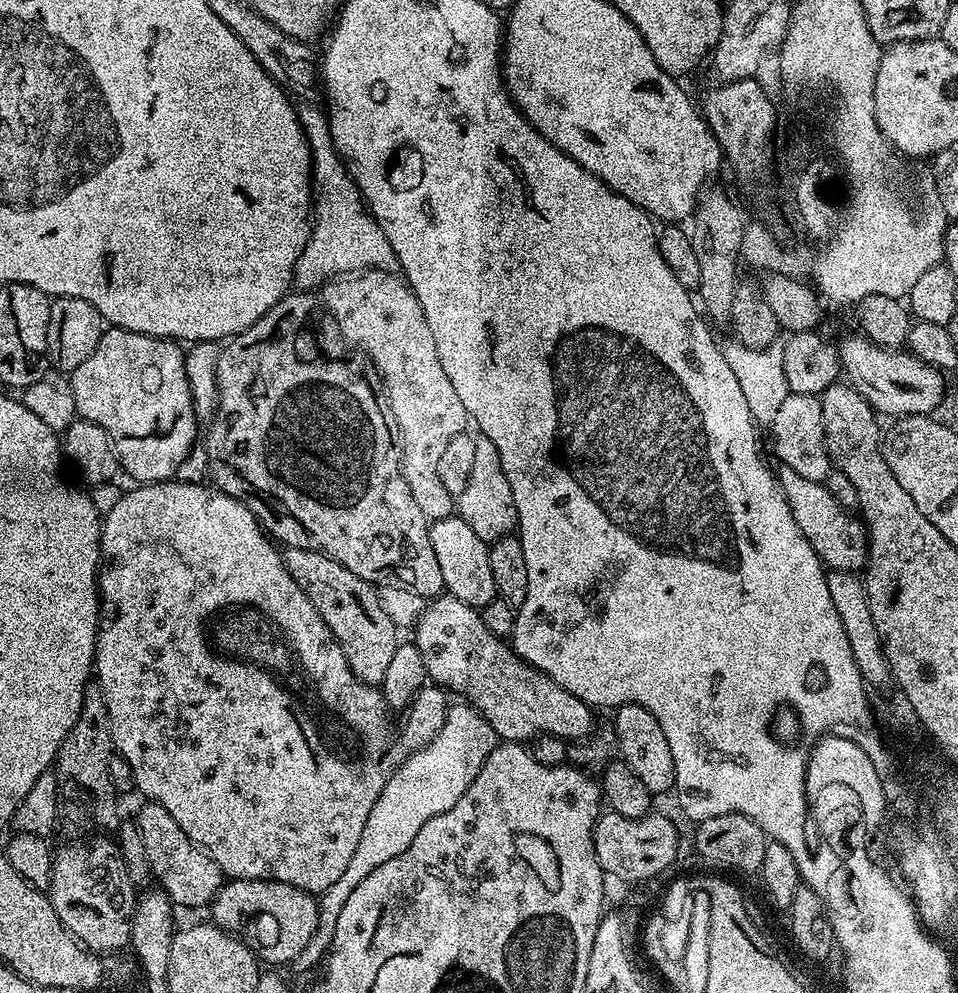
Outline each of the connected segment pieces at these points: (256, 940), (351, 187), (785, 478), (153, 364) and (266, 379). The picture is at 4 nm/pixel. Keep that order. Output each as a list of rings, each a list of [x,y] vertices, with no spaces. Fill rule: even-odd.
[[[229,879],[212,899],[210,911],[212,911],[211,923],[241,940],[256,955],[257,961],[268,966],[291,965],[292,961],[298,958],[298,954],[302,954],[302,950],[306,950],[306,946],[312,943],[312,935],[316,933],[320,917],[320,905],[313,893],[277,880]]]
[[[312,102],[296,104],[296,116],[300,119],[302,130],[312,151],[312,182],[314,192],[314,219],[310,224],[308,241],[298,254],[292,267],[292,284],[297,289],[319,289],[329,280],[362,272],[365,268],[377,268],[383,272],[396,272],[400,267],[390,246],[390,238],[378,226],[378,222],[368,211],[364,199],[360,197],[358,186],[350,178],[346,166],[341,162],[334,138],[323,107]]]
[[[786,467],[779,471],[778,483],[790,506],[790,514],[794,522],[798,522],[798,530],[802,530],[806,542],[810,542],[818,554],[820,563],[837,572],[863,569],[868,559],[868,533],[863,523],[851,511],[845,510],[823,483],[802,478],[802,474],[794,474],[794,470]]]
[[[108,326],[102,338],[98,338],[94,354],[90,354],[82,366],[70,373],[77,417],[94,422],[106,430],[116,456],[120,459],[123,475],[133,476],[136,479],[133,481],[140,484],[157,484],[160,480],[173,479],[197,443],[198,417],[186,378],[185,355],[185,349],[171,338],[147,336],[141,332]]]
[[[300,290],[293,291],[291,294],[285,294],[285,296],[283,296],[268,313],[262,318],[258,318],[258,322],[254,322],[254,326],[250,326],[246,331],[239,332],[237,336],[231,337],[231,339],[220,348],[220,357],[216,359],[216,411],[213,412],[210,417],[210,423],[212,423],[212,425],[208,428],[208,444],[206,443],[206,468],[209,473],[212,471],[211,483],[221,490],[226,489],[229,496],[244,503],[245,506],[255,514],[264,531],[268,533],[273,541],[279,542],[281,545],[290,548],[305,548],[306,550],[314,550],[315,552],[326,554],[330,558],[334,558],[334,562],[346,566],[346,570],[358,574],[358,578],[368,581],[368,583],[373,586],[379,586],[381,584],[399,584],[401,588],[414,590],[414,594],[418,594],[419,596],[435,598],[445,591],[445,587],[444,579],[442,578],[442,570],[438,566],[438,558],[434,558],[434,546],[430,546],[430,534],[428,533],[430,521],[427,516],[422,514],[422,510],[418,510],[418,502],[414,502],[414,494],[410,494],[410,486],[406,486],[404,470],[400,467],[398,444],[394,439],[394,432],[390,427],[389,417],[386,415],[381,401],[380,404],[376,401],[376,392],[372,389],[371,382],[368,381],[354,365],[347,364],[344,360],[323,360],[323,358],[320,357],[320,352],[316,349],[316,344],[312,341],[311,334],[300,325],[304,320],[304,296],[305,293]]]

